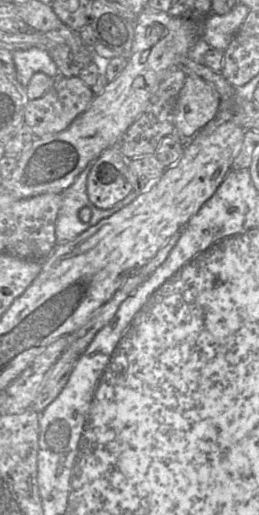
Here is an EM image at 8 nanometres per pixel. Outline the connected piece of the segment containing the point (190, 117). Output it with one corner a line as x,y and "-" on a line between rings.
188,75
175,110
175,127
184,136
194,137
221,108
215,88
196,75

